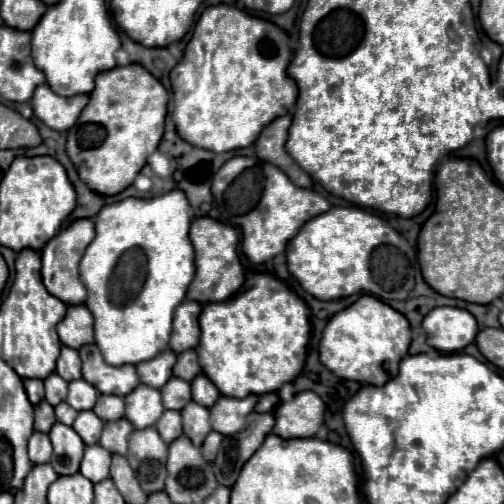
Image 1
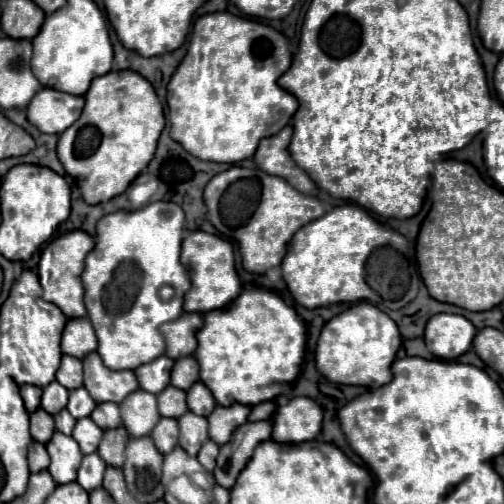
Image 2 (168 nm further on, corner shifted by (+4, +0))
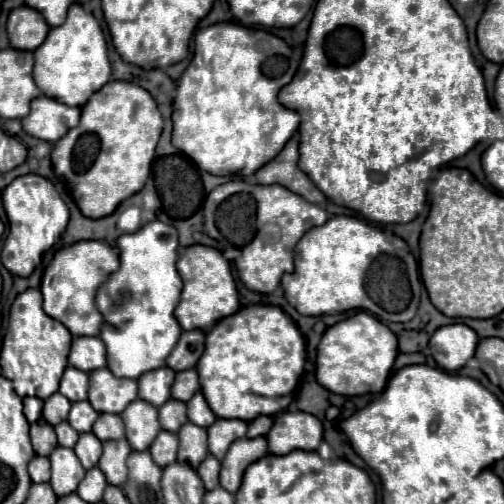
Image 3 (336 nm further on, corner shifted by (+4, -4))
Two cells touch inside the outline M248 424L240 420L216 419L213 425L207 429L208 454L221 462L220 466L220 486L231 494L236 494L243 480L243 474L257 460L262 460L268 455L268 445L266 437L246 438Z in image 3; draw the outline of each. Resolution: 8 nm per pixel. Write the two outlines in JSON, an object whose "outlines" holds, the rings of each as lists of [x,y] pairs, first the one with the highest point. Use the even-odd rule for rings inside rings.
{"outlines":[[[[216,419],[207,429],[208,454],[218,459],[219,462],[226,457],[231,444],[241,438],[246,438],[248,424],[240,420]]],[[[266,437],[241,438],[231,444],[220,466],[220,486],[236,494],[243,480],[243,474],[257,460],[268,455]]]]}

